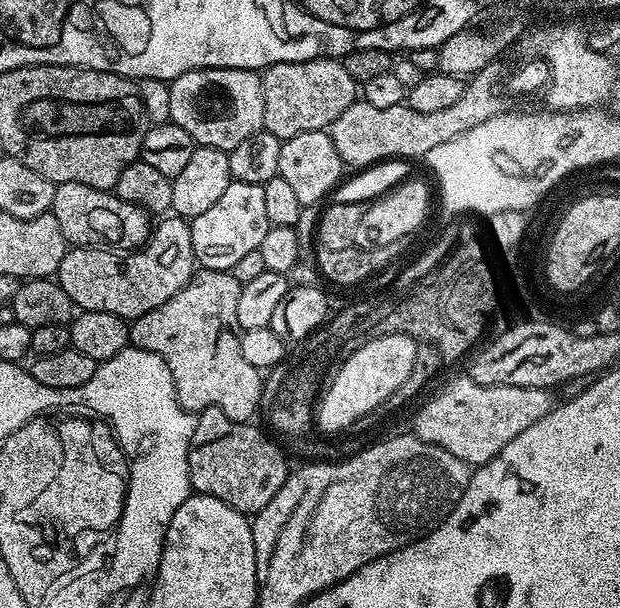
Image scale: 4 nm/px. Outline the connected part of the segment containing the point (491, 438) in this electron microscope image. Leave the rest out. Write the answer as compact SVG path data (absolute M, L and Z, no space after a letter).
M468 375L456 378L436 395L432 396L414 417L413 436L422 442L432 443L471 467L486 465L500 453L521 431L532 427L544 415L551 412L556 399L552 397L550 389L512 387L511 385L477 384Z

